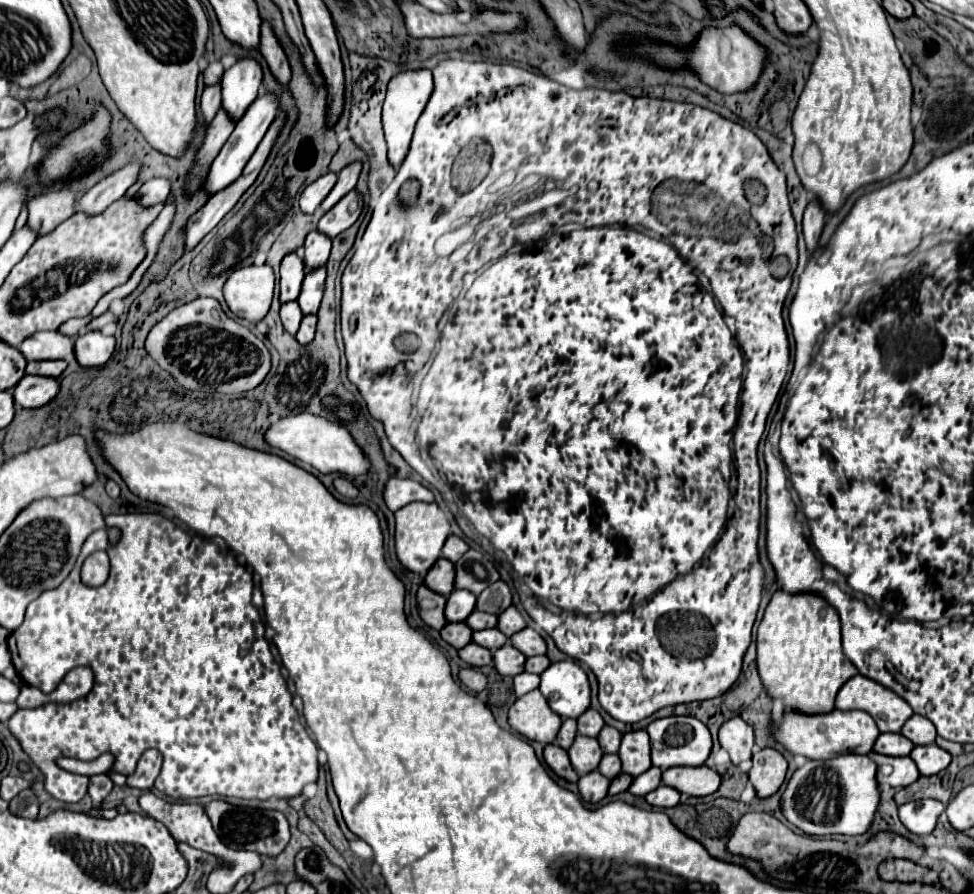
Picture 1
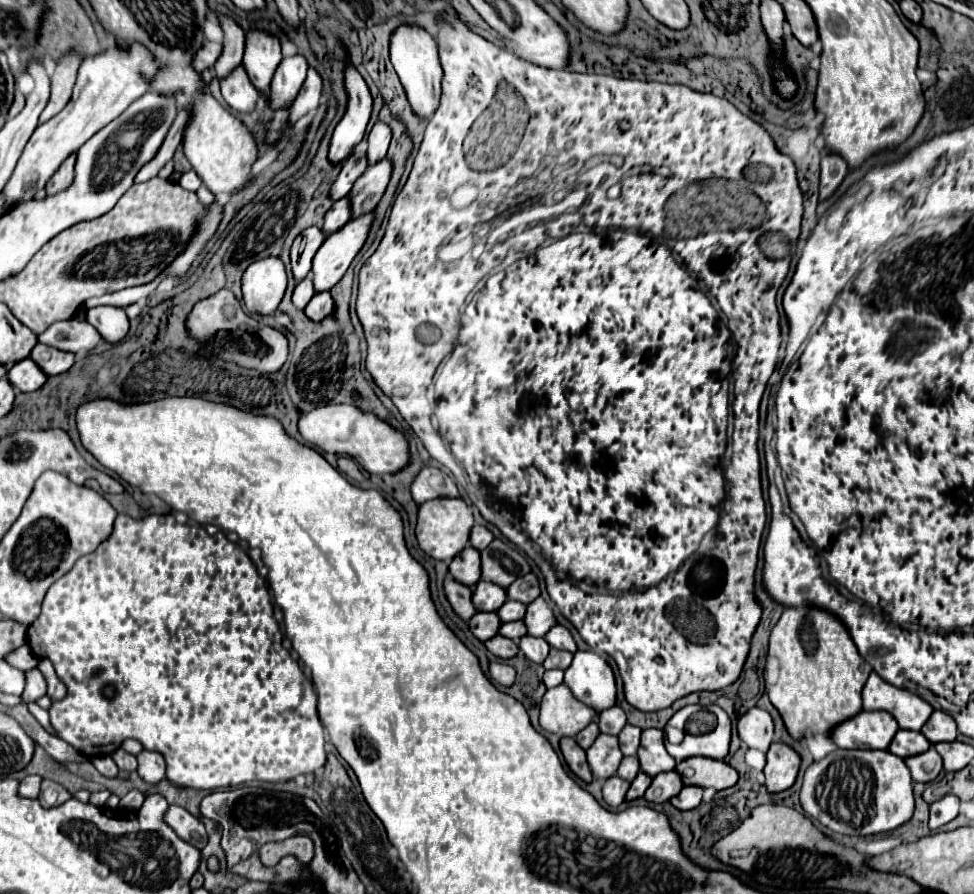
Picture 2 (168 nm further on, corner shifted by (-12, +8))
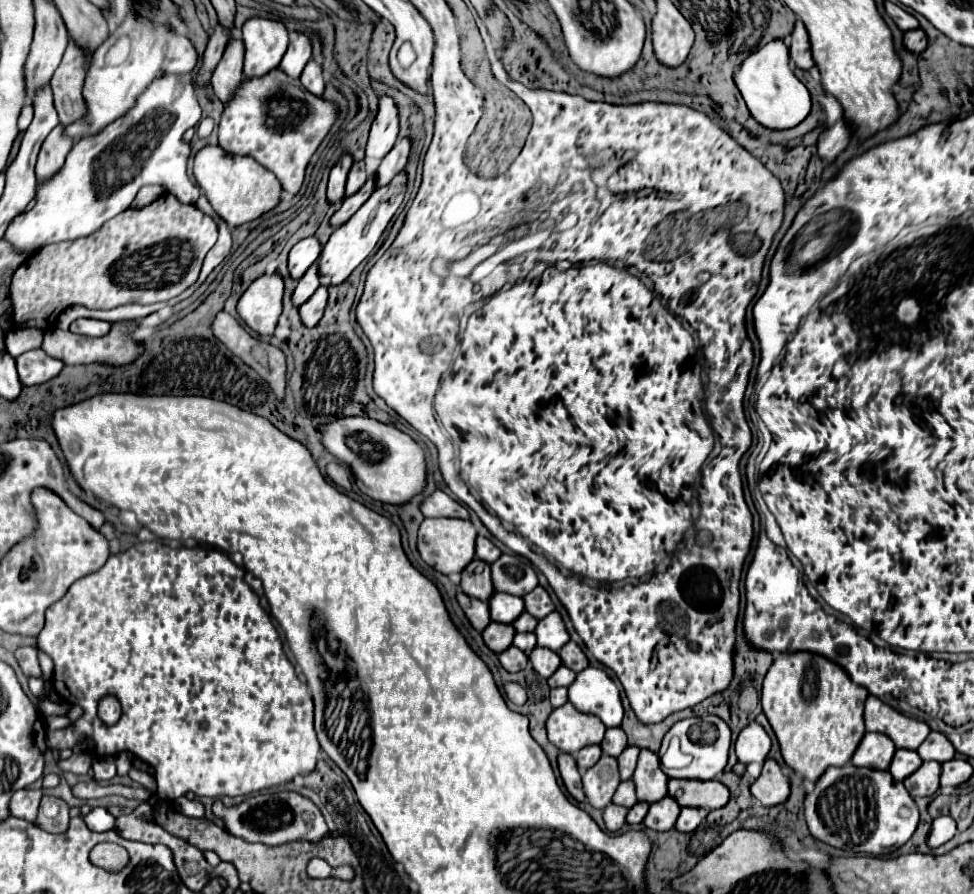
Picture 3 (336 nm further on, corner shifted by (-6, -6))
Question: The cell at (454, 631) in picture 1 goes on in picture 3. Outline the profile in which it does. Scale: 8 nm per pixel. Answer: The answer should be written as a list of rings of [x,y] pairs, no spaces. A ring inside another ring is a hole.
[[[489,623],[489,627],[483,629],[483,641],[485,645],[495,651],[495,653],[501,653],[505,651],[509,645],[511,645],[511,639],[515,635],[513,627],[511,625],[505,625],[505,623]]]

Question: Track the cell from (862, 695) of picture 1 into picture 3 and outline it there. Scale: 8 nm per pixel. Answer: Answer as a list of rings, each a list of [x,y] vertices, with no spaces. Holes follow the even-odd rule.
[[[869,695],[865,703],[865,727],[889,735],[897,749],[917,749],[931,731],[925,721],[895,711],[875,695]]]

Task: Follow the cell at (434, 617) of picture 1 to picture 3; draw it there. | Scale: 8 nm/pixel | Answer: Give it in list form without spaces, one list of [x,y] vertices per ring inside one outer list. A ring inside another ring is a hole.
[[[457,593],[457,601],[465,613],[465,617],[469,619],[469,623],[477,629],[477,631],[483,631],[487,625],[489,625],[489,605],[485,601],[479,601],[479,599],[473,599],[465,593]]]

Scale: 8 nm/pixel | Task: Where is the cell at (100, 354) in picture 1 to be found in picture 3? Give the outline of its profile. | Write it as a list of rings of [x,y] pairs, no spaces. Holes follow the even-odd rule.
[[[77,319],[69,327],[73,333],[87,335],[87,337],[105,337],[111,329],[111,323],[97,321],[97,319]]]

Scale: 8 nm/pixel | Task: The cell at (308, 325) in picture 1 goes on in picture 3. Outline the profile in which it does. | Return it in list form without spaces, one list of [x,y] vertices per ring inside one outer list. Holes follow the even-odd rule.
[[[319,287],[313,293],[313,297],[299,307],[299,315],[305,327],[315,327],[321,321],[325,305],[327,305],[327,287]]]

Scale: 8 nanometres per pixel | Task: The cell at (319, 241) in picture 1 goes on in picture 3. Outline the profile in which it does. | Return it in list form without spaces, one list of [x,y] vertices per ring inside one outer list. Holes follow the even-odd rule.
[[[367,179],[365,187],[361,187],[361,191],[357,191],[357,195],[351,195],[349,199],[345,199],[343,205],[333,213],[333,217],[329,219],[329,225],[331,225],[333,229],[341,227],[351,215],[357,213],[357,209],[369,199],[371,193],[373,193],[373,179]]]

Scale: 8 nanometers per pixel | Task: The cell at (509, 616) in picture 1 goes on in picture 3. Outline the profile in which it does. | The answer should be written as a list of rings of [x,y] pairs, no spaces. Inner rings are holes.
[[[549,613],[545,619],[539,619],[535,635],[537,635],[537,647],[547,647],[551,651],[559,651],[569,641],[569,635],[565,631],[559,613]]]

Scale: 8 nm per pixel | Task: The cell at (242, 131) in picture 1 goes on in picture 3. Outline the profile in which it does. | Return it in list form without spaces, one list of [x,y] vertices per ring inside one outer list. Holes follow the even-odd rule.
[[[297,35],[295,41],[291,41],[287,47],[287,53],[283,55],[283,59],[279,63],[279,71],[283,71],[289,79],[299,79],[309,57],[311,57],[309,39],[305,35]]]

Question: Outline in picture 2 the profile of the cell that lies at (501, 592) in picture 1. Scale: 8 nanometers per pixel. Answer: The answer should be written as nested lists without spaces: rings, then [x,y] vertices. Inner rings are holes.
[[[529,573],[527,577],[519,577],[513,585],[507,587],[509,599],[521,601],[525,605],[529,605],[531,601],[535,601],[541,595],[541,587],[539,587],[539,579],[535,573]]]

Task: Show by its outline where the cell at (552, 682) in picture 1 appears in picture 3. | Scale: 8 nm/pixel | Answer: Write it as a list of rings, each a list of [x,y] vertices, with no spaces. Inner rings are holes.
[[[587,667],[577,673],[569,685],[569,701],[577,711],[597,715],[605,727],[617,727],[623,719],[623,705],[617,685],[599,667]]]

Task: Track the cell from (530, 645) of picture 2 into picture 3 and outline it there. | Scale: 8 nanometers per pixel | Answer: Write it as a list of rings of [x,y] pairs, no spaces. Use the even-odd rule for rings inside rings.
[[[535,647],[531,653],[529,653],[529,661],[533,665],[533,669],[541,675],[541,677],[551,677],[553,671],[561,665],[561,659],[555,651],[549,651],[549,649],[543,649],[543,647]]]

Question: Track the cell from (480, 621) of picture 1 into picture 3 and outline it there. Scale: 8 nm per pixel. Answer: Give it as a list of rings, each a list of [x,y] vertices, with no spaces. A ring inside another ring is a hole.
[[[523,611],[523,615],[519,615],[511,625],[513,625],[515,631],[519,631],[519,633],[521,633],[521,631],[533,631],[533,627],[537,625],[537,619]]]

